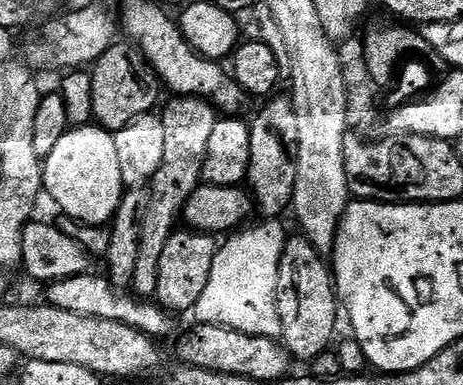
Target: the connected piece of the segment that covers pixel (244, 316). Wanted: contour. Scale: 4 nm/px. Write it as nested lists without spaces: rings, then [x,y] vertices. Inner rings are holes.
[[[265,218],[254,228],[245,226],[230,235],[215,254],[211,278],[199,302],[191,309],[197,324],[222,324],[252,336],[280,337],[281,323],[277,313],[277,279],[279,262],[285,249],[287,231],[277,218]]]

